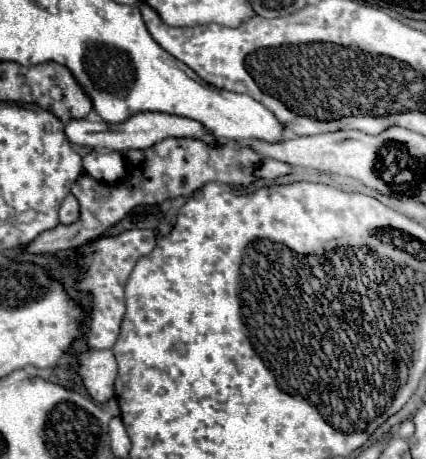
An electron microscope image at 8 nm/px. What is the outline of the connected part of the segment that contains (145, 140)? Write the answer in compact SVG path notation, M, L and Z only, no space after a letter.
M143 111L143 113L133 113L127 121L123 123L105 123L105 121L89 121L89 119L73 119L65 125L65 135L71 143L83 145L83 147L93 147L93 149L109 149L109 151L129 151L129 149L147 149L155 145L157 141L163 141L167 137L201 137L205 143L213 143L215 137L205 131L205 127L193 119L179 117L179 115L169 115L169 113L155 113L155 111Z

